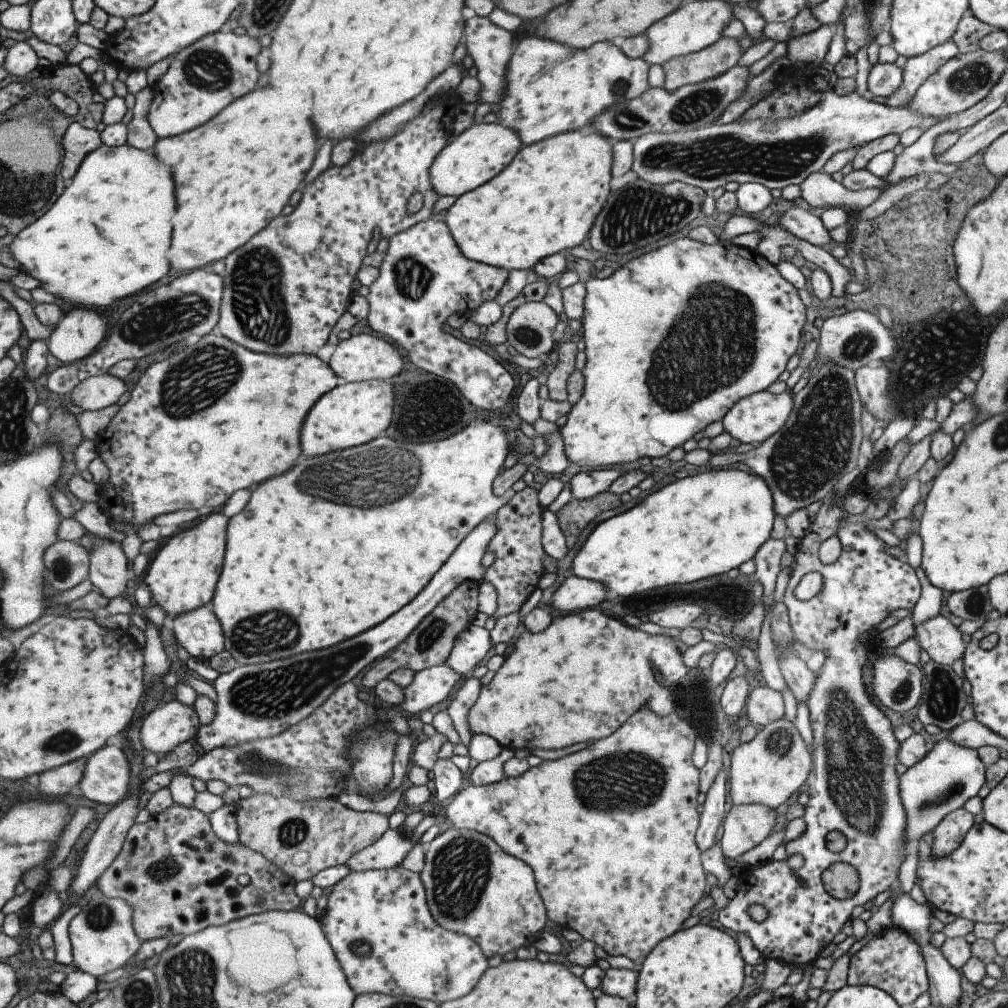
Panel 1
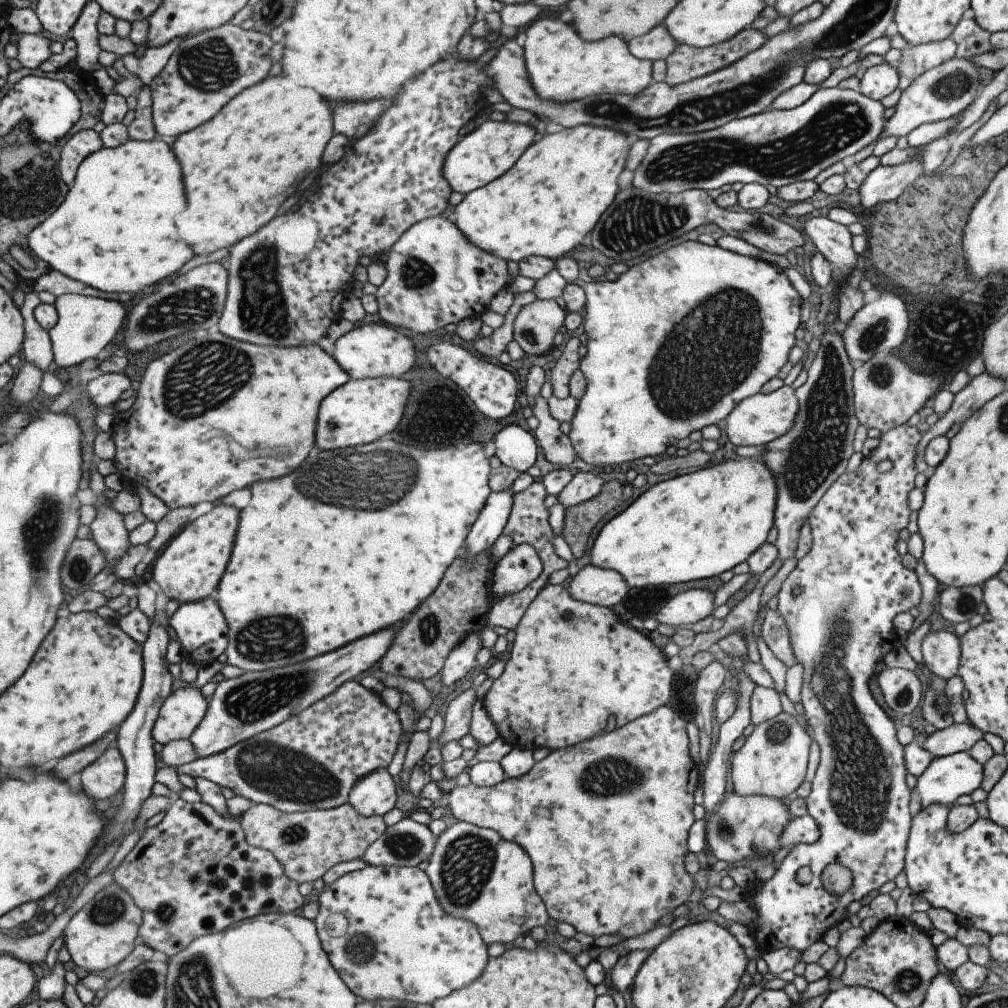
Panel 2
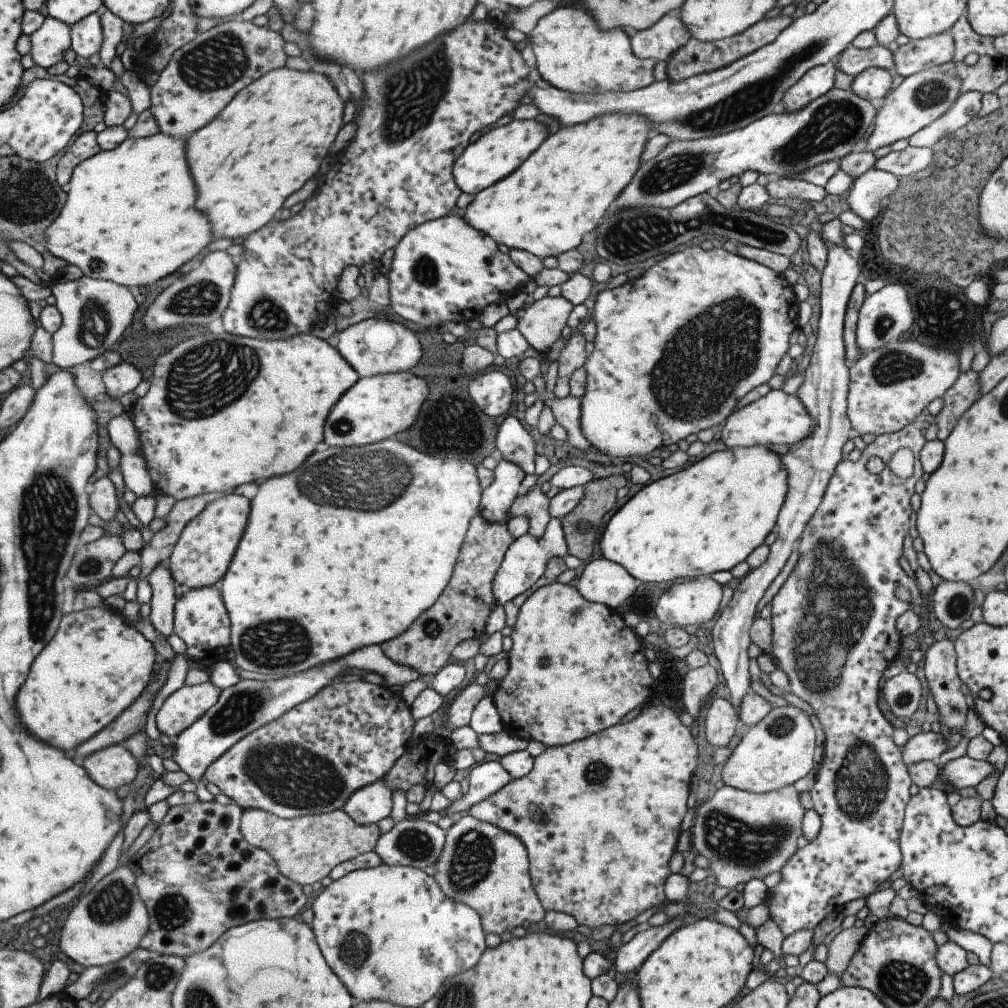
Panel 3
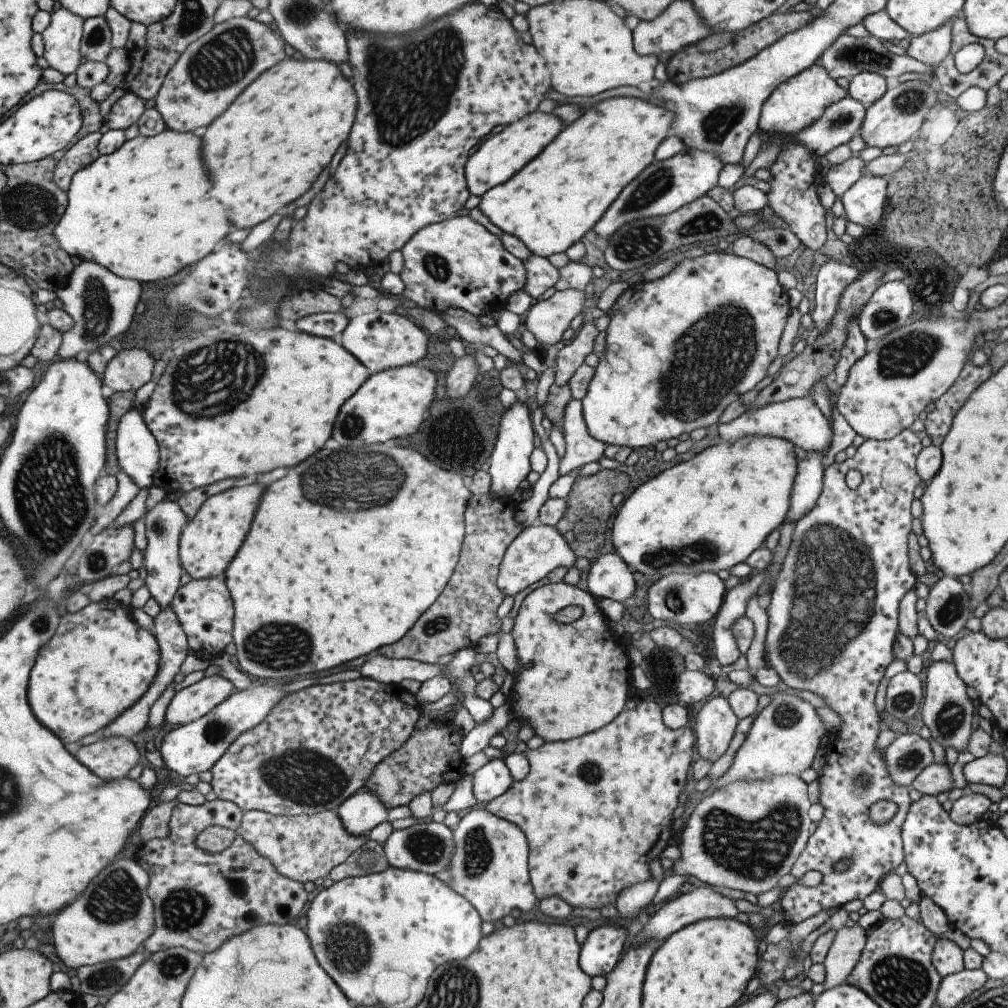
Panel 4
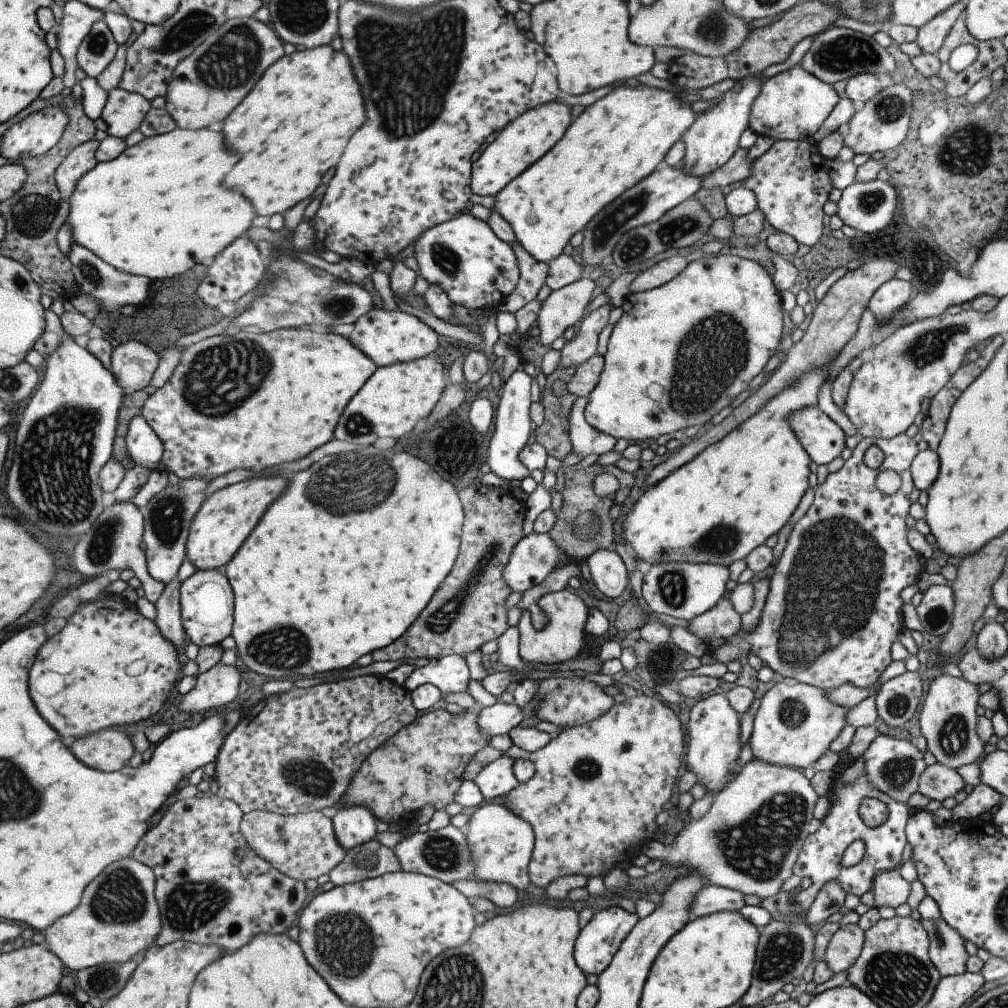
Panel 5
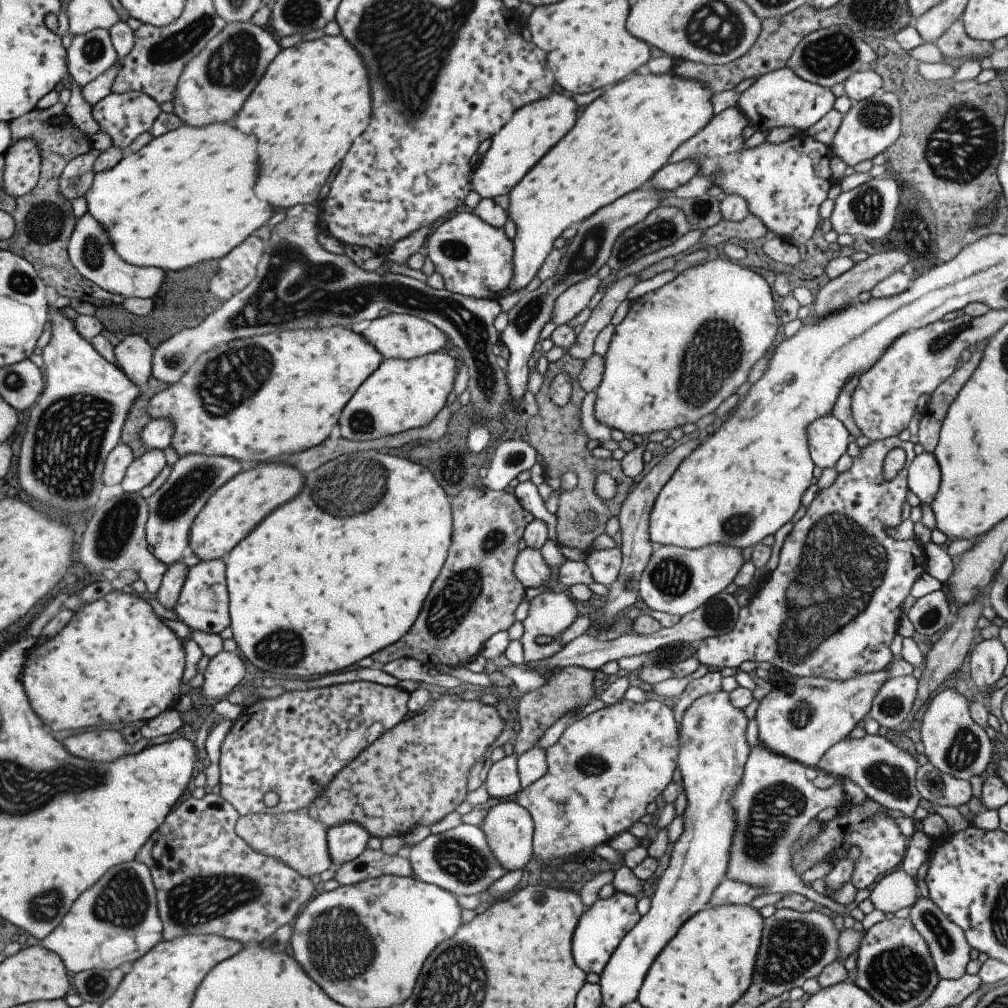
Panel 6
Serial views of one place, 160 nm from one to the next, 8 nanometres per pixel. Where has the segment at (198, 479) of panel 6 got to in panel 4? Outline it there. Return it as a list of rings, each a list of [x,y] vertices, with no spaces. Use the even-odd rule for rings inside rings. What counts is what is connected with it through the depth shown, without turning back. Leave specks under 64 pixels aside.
[[[166,498],[138,515],[143,520],[146,536],[146,547],[141,552],[142,566],[144,566],[146,572],[144,585],[147,587],[150,596],[157,601],[161,610],[170,606],[171,599],[179,586],[181,565],[178,559],[178,540],[182,528],[187,524],[188,516],[175,501]]]

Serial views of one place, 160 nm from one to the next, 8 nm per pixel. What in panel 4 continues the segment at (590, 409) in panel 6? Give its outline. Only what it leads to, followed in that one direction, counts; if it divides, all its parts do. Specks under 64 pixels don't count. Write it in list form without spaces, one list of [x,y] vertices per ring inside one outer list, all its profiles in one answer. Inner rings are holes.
[[[571,398],[565,406],[561,430],[565,452],[559,461],[557,474],[563,476],[571,469],[581,468],[593,461],[601,461],[606,444],[587,432],[579,399]]]

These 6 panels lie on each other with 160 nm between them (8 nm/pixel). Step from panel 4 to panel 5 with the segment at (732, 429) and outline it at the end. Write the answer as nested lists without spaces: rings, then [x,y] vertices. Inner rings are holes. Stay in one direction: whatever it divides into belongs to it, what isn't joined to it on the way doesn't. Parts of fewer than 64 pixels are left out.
[[[816,406],[791,413],[788,423],[799,444],[809,455],[810,462],[817,465],[831,462],[845,447],[843,431]]]

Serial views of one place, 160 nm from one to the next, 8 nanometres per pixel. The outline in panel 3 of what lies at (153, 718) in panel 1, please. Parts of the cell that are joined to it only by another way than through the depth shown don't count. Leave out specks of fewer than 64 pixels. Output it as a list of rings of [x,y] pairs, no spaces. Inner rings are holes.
[[[209,680],[196,685],[184,684],[157,709],[154,721],[158,732],[175,738],[217,702],[220,692]]]

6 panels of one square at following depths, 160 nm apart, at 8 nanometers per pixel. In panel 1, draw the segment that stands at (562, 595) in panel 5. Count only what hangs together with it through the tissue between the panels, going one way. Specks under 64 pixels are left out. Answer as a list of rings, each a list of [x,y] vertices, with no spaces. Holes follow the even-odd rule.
[[[547,608],[552,616],[550,623],[538,633],[524,631],[519,634],[517,640],[513,644],[511,653],[503,659],[501,666],[494,672],[494,676],[485,686],[478,686],[479,692],[473,706],[468,710],[467,720],[471,733],[483,733],[496,740],[502,748],[510,748],[511,750],[533,750],[534,748],[567,748],[571,744],[583,744],[583,742],[591,742],[591,740],[599,740],[603,736],[609,736],[615,732],[627,720],[631,714],[637,712],[641,707],[647,707],[653,714],[657,716],[665,716],[674,711],[671,704],[671,686],[675,682],[679,682],[683,676],[687,674],[687,667],[681,661],[680,653],[675,648],[673,639],[664,635],[650,635],[639,631],[637,628],[631,628],[626,625],[623,620],[616,620],[603,615],[599,608],[588,608],[582,611],[560,613],[557,609]]]

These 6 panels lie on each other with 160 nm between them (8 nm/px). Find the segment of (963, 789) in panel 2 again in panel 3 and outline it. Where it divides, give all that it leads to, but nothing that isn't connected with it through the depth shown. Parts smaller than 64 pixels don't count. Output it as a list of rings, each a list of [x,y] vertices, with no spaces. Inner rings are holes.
[[[963,755],[947,762],[943,770],[939,770],[939,780],[936,785],[945,792],[944,782],[949,782],[954,788],[951,792],[958,792],[960,788],[974,787],[993,771],[994,768],[990,762],[975,760]]]

